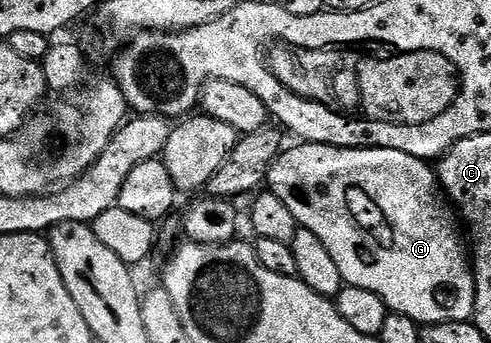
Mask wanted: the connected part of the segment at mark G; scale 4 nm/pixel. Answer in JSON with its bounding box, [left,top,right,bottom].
[267,143,475,325]

